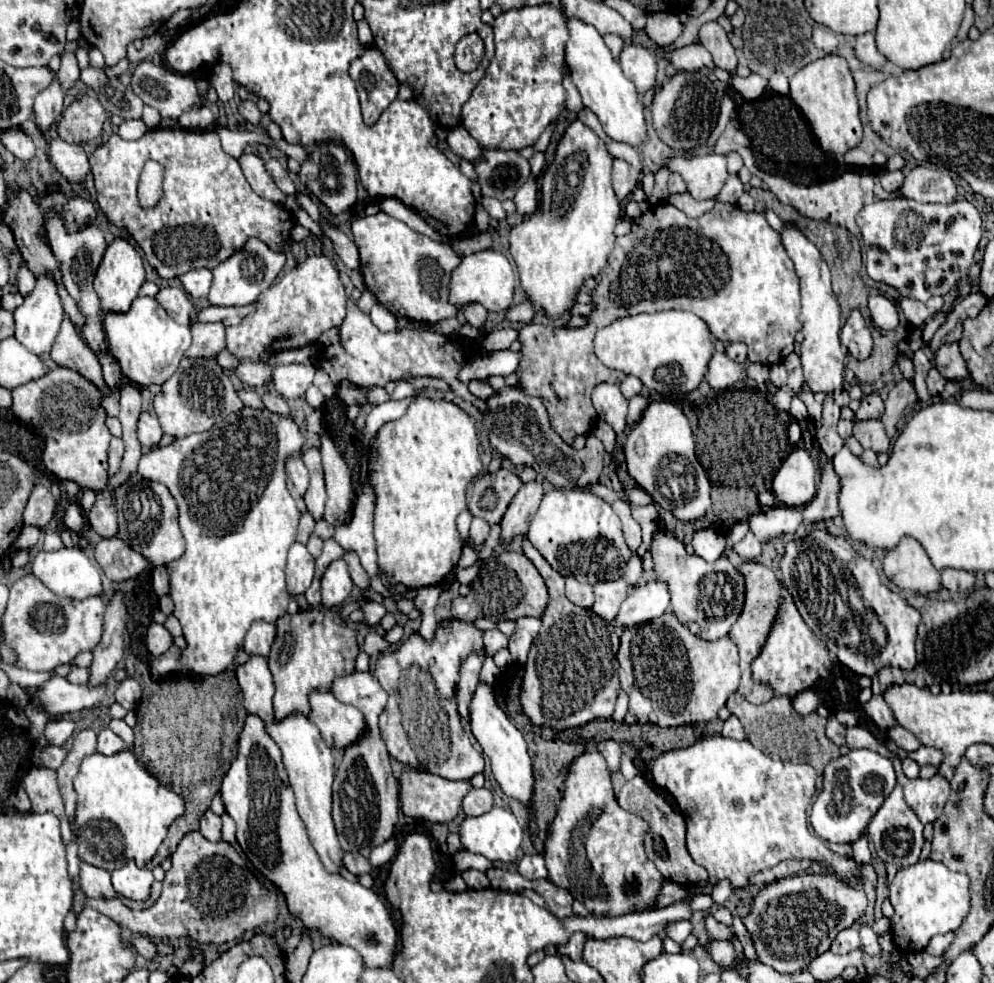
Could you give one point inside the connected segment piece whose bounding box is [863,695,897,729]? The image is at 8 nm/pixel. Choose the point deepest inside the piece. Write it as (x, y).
(877, 708)

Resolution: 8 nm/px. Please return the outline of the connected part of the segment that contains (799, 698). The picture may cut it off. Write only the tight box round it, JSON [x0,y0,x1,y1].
[793,689,819,715]

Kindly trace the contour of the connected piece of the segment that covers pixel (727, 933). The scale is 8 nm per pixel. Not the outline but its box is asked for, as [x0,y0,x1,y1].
[705,915,735,941]

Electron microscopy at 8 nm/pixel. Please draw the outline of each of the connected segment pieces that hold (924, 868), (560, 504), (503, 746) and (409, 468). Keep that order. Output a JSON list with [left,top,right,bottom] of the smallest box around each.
[[889,859,971,955],[527,489,631,585],[469,681,533,805],[371,397,481,589]]

